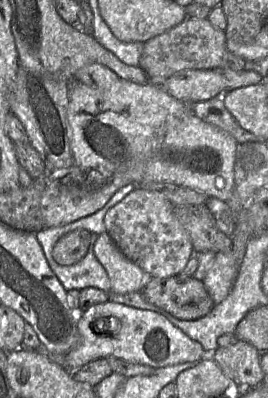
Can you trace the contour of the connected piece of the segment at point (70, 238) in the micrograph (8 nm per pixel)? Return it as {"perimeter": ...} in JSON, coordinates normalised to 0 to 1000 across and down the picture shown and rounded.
{"perimeter":[[[287,575],[231,590],[201,613],[194,643],[224,666],[272,666],[328,633],[340,583]]]}

